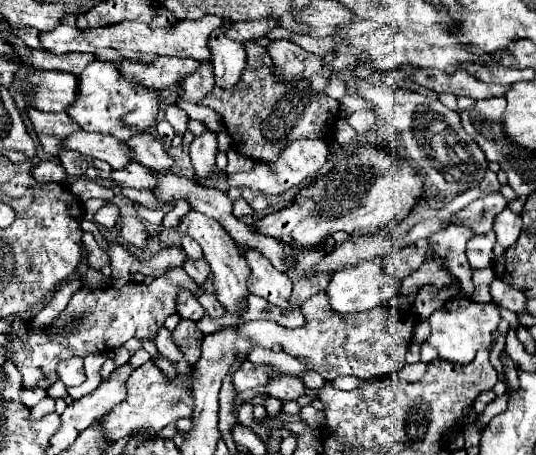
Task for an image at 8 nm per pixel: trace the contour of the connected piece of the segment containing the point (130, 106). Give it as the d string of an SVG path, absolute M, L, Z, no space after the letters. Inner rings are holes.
M97 59L89 63L79 75L79 101L75 103L75 109L71 109L67 115L75 119L85 131L113 135L121 141L129 141L133 135L149 131L157 123L159 115L159 95L155 89L127 79L119 71L117 63Z

